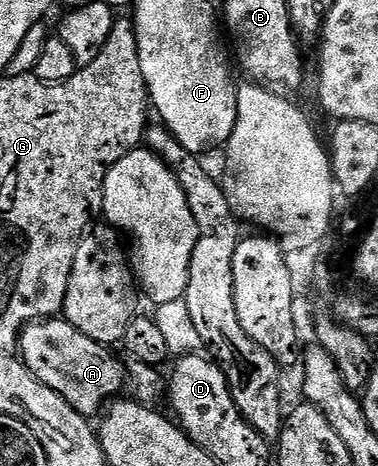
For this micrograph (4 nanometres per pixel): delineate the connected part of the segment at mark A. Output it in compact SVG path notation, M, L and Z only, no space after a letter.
M65 319L31 321L23 329L17 348L22 349L20 360L30 368L34 378L41 385L47 385L59 393L77 413L87 419L93 418L98 408L101 410L107 402L117 398L121 394L118 392L124 389L128 381L125 368L121 363L119 365L107 346L88 339L88 335L72 327L72 323Z

